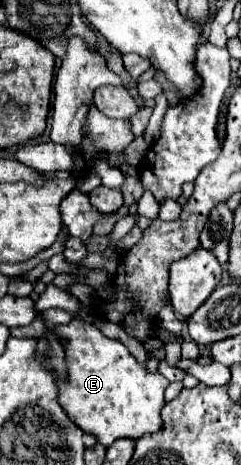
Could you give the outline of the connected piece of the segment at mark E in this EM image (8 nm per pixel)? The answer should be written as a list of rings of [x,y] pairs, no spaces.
[[[72,319],[68,325],[58,325],[52,333],[56,333],[56,337],[64,341],[68,365],[68,381],[60,383],[60,405],[84,433],[94,435],[98,443],[110,447],[116,439],[140,439],[144,435],[162,431],[160,411],[166,403],[164,391],[170,383],[166,377],[162,377],[160,373],[150,373],[118,339],[108,339],[92,323]]]

